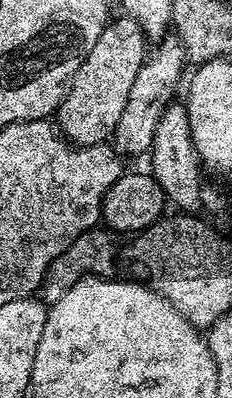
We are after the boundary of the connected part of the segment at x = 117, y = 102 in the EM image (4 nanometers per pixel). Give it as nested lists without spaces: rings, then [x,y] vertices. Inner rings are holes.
[[[114,19],[105,25],[103,34],[99,34],[99,42],[91,46],[91,54],[87,54],[83,66],[79,66],[73,75],[69,92],[55,113],[62,136],[74,146],[86,148],[92,144],[104,144],[116,133],[119,114],[123,114],[123,106],[127,106],[135,74],[139,74],[146,62],[145,33],[135,21],[120,19]]]

